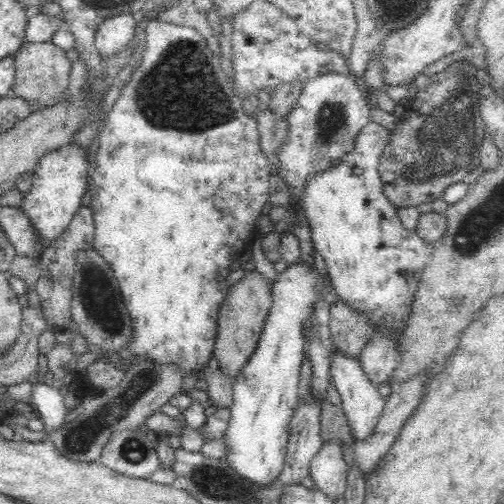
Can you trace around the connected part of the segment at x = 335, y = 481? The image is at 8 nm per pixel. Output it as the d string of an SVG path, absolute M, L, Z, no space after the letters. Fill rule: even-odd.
M338 439L323 443L310 465L310 477L316 489L328 495L332 502L344 494L348 464L344 461L342 442Z

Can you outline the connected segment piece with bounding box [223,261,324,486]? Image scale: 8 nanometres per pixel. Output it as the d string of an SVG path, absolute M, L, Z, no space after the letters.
M302 261L288 265L281 273L278 273L272 285L271 297L273 305L270 307L262 329L256 350L246 366L233 379L233 403L231 404L231 419L224 436L224 443L228 452L224 461L232 467L232 471L238 473L238 477L264 486L277 480L282 472L286 448L288 444L290 420L294 414L294 408L298 406L300 368L302 368L305 356L304 348L307 338L304 337L304 323L308 322L314 304L322 295L324 284L317 269L310 269Z

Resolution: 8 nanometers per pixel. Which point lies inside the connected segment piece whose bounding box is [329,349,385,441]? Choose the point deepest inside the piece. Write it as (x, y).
(362, 404)

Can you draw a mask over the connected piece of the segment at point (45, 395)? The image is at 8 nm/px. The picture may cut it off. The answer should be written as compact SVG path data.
M39 382L33 385L32 406L34 414L43 422L46 438L65 423L64 416L70 410L64 405L66 395L54 384Z

